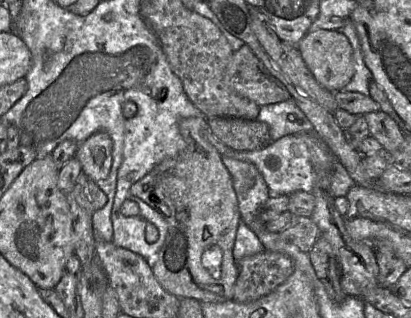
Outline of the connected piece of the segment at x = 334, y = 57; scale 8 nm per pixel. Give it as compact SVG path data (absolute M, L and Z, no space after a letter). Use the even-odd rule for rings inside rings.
M337 30L308 32L296 47L324 88L337 92L351 80L354 73L352 48L342 33Z

